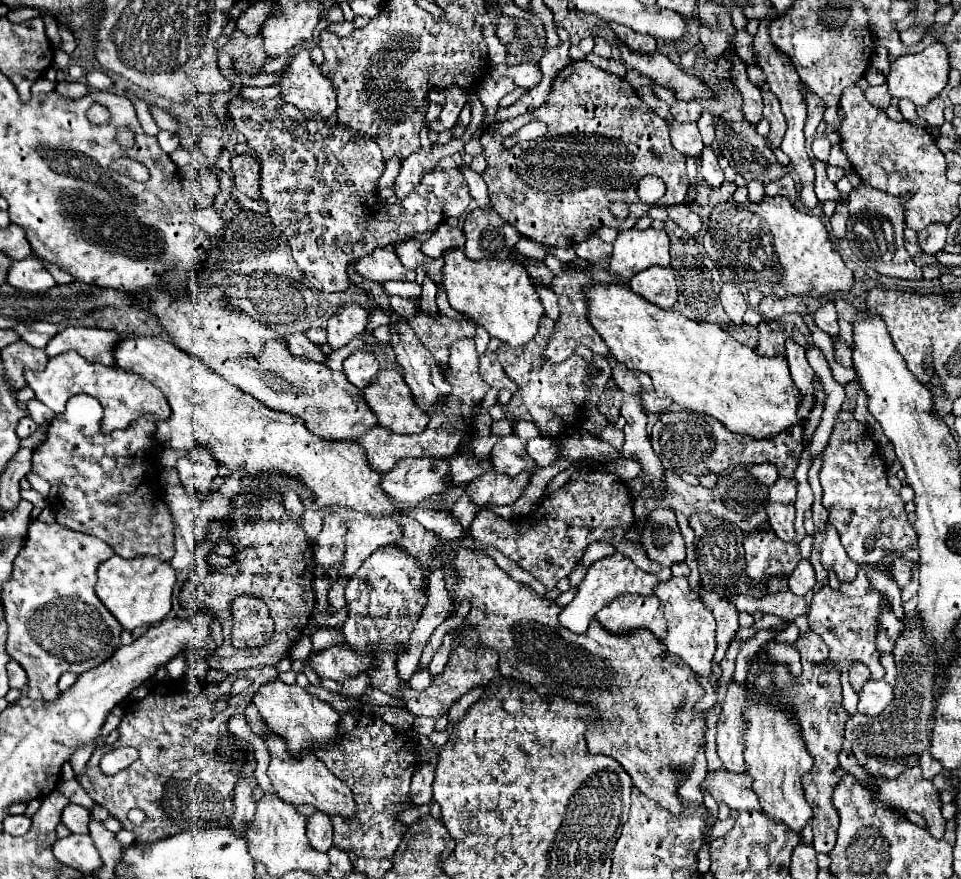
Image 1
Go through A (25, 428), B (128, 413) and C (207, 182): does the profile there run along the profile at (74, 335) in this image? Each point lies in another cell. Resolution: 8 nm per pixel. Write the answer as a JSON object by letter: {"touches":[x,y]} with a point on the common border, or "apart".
{"A":"apart","B":{"touches":[83,357]},"C":"apart"}

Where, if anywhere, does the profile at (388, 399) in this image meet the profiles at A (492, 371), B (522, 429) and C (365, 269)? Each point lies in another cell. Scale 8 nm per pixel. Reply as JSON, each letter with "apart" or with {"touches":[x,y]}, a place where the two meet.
{"A":"apart","B":"apart","C":"apart"}

